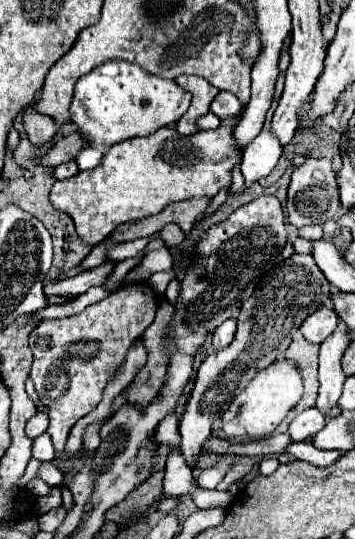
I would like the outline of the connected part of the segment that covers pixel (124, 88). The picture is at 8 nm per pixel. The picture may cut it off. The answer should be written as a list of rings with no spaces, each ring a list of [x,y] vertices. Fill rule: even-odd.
[[[105,61],[75,85],[71,121],[79,127],[91,147],[107,149],[131,137],[155,133],[159,127],[177,123],[191,105],[191,93],[175,81],[157,77],[127,61]]]

